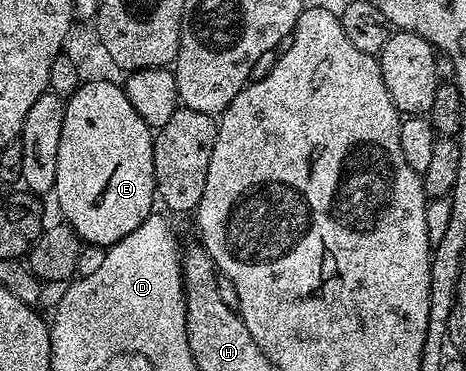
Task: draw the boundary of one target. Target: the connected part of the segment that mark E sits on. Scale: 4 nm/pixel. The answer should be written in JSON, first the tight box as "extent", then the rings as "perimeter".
{"extent":[54,80,157,246],"perimeter":[[[92,80],[81,83],[80,89],[70,97],[67,97],[64,105],[64,117],[62,118],[62,138],[58,142],[58,174],[56,175],[56,186],[54,189],[54,197],[60,203],[60,212],[67,225],[73,229],[88,246],[111,246],[117,244],[122,238],[126,238],[126,234],[130,234],[130,230],[134,230],[148,216],[153,215],[154,208],[152,203],[157,203],[156,194],[156,175],[154,174],[154,132],[149,128],[138,114],[138,110],[134,110],[134,106],[130,106],[130,98],[126,98],[123,87],[119,83],[111,84],[108,80]]]}

